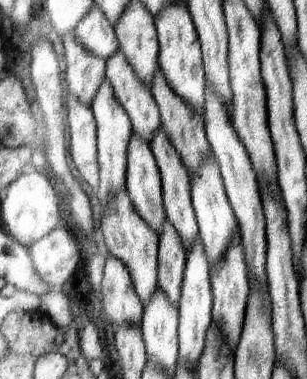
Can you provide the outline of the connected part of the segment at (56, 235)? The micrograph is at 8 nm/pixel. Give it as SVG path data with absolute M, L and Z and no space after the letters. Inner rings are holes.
M66 227L53 230L28 248L33 267L40 280L48 284L50 290L62 287L62 284L74 274L78 266L78 246Z

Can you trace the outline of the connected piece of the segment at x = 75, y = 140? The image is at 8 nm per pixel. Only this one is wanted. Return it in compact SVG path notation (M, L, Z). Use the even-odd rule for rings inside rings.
M68 94L65 105L66 123L70 129L70 152L74 164L92 188L99 183L97 163L97 126L90 107Z

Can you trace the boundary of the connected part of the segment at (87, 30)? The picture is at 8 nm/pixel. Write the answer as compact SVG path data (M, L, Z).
M96 4L76 26L72 34L78 44L98 58L108 60L119 50L114 27Z

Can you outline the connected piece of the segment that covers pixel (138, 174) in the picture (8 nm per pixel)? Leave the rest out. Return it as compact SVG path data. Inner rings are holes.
M133 135L128 144L126 189L138 214L157 232L166 213L163 205L161 174L148 141Z

